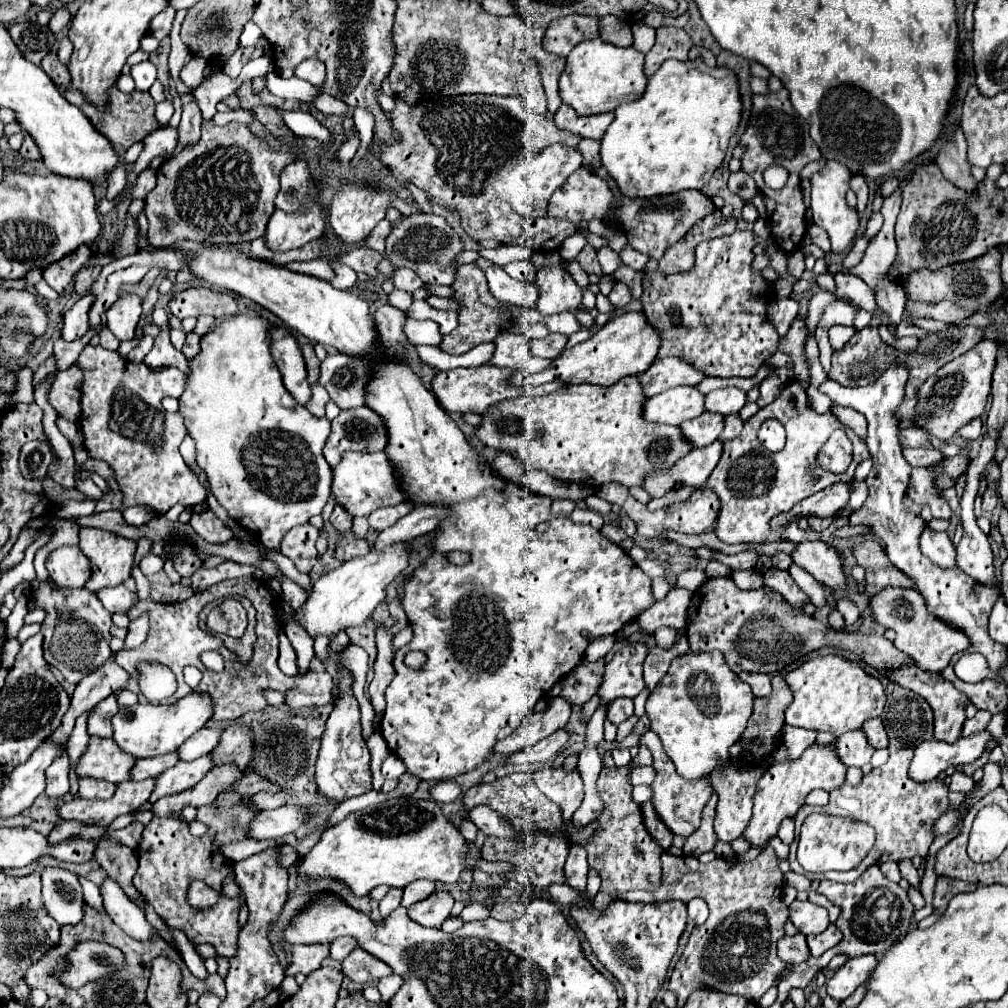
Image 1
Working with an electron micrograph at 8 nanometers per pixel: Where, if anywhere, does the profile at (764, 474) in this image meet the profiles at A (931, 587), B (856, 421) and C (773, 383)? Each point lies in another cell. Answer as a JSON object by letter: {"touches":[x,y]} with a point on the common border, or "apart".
{"A":{"touches":[868,448]},"B":{"touches":[846,425]},"C":{"touches":[775,398]}}

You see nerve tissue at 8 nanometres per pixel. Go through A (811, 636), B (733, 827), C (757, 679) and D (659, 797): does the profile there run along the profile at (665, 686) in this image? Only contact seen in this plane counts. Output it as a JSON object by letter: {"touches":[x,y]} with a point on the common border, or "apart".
{"A":{"touches":[722,654]},"B":{"touches":[721,767]},"C":{"touches":[748,684]},"D":{"touches":[673,762]}}

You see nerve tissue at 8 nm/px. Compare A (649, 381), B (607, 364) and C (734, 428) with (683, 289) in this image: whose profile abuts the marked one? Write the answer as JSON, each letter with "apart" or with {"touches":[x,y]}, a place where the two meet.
{"A":{"touches":[685,360]},"B":{"touches":[656,328]},"C":"apart"}

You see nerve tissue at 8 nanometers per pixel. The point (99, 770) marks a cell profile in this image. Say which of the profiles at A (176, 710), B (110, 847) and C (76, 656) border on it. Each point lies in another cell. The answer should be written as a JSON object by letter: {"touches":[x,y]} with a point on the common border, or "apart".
{"A":{"touches":[124,750]},"B":"apart","C":"apart"}

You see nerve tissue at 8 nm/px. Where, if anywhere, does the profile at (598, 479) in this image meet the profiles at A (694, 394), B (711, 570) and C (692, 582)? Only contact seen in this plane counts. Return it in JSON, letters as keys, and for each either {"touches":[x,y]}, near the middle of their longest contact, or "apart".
{"A":{"touches":[651,420]},"B":"apart","C":"apart"}

